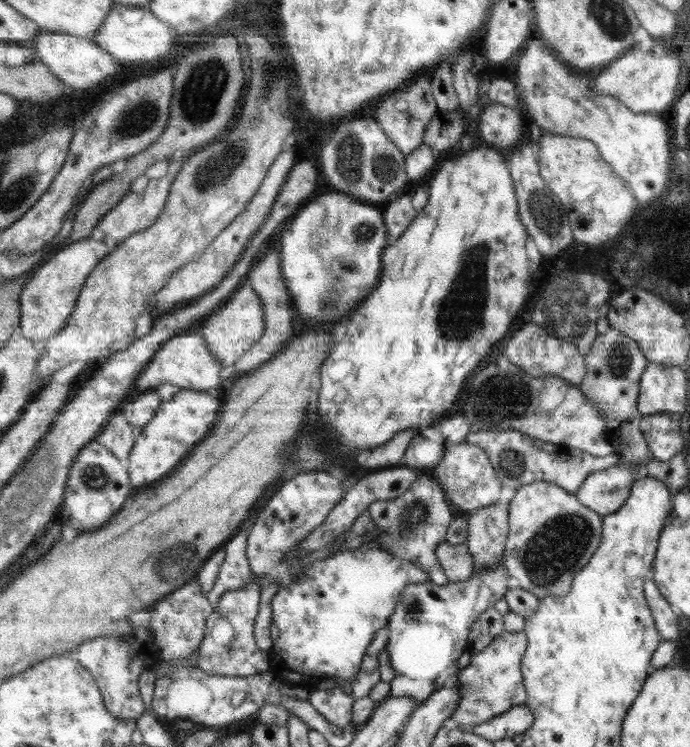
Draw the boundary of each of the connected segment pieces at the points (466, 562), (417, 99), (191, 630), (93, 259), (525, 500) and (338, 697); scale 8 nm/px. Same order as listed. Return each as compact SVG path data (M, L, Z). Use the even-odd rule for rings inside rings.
M444 540L436 549L436 556L449 581L468 580L474 572L474 557L465 544L453 545Z
M428 70L422 75L416 75L402 90L393 92L393 94L386 95L376 101L374 118L386 133L386 136L389 136L389 139L404 155L408 155L423 143L426 125L430 123L430 119L438 111L435 98L432 95L431 73Z
M197 579L186 582L182 588L177 588L154 603L144 613L143 618L148 621L148 626L154 633L160 661L181 660L195 652L205 639L206 618L213 613L213 610Z
M91 238L82 239L62 248L54 256L48 259L48 262L42 264L34 273L27 275L23 279L24 288L20 296L20 325L22 335L28 339L44 342L46 339L58 334L66 326L68 316L74 313L76 309L76 300L79 297L80 290L86 282L90 272L94 267L109 253L108 246L104 241L98 241Z
M538 481L518 487L509 508L509 533L505 542L503 561L508 573L538 600L548 595L564 596L570 591L574 575L598 548L602 520L597 512L580 503L574 493L554 483Z
M343 686L327 691L310 690L308 701L328 723L347 730L352 726L354 699Z

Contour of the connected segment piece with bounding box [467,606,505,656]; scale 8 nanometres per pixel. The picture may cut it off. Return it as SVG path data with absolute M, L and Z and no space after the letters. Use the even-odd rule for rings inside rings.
M494 606L484 610L484 614L480 614L472 624L467 651L471 656L479 654L504 631L503 615Z

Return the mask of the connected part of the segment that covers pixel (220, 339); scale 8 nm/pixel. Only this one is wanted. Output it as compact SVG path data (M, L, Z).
M244 281L221 308L208 316L199 330L208 349L222 361L222 365L233 365L264 334L264 310L260 295L256 294L249 282Z

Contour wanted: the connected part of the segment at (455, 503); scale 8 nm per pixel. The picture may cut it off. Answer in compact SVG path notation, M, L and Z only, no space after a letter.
M460 441L446 445L440 456L441 461L434 467L434 476L455 512L472 513L482 507L499 502L502 484L494 472L486 451L476 444Z

